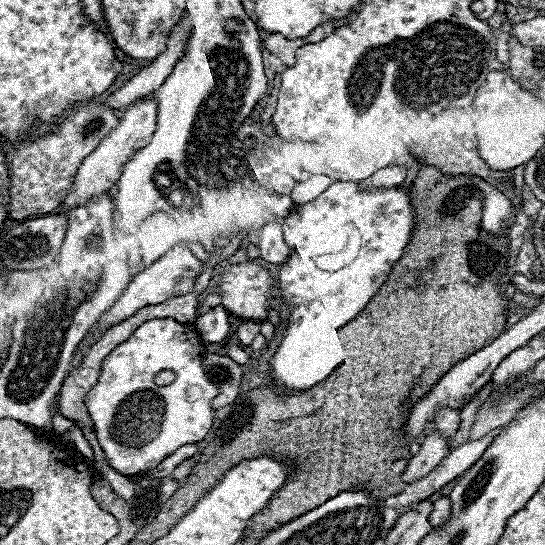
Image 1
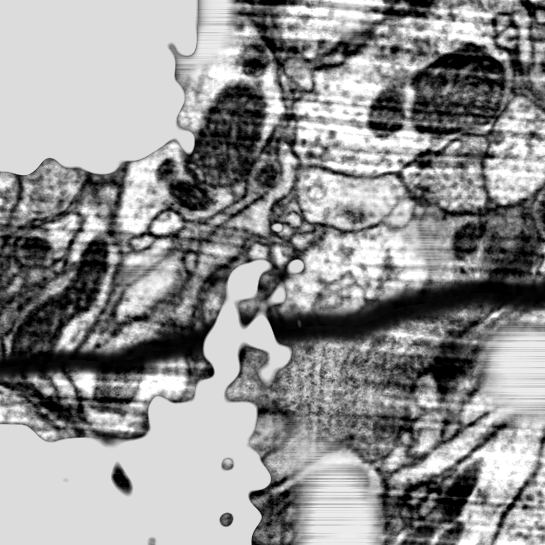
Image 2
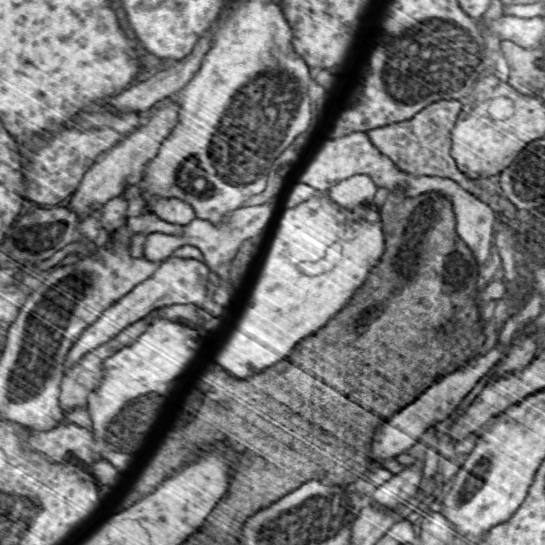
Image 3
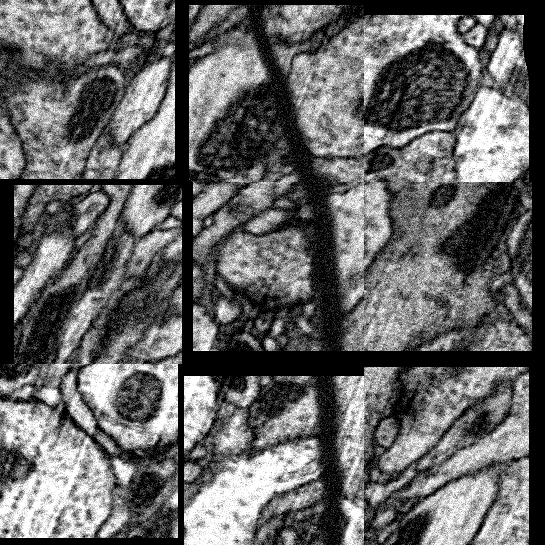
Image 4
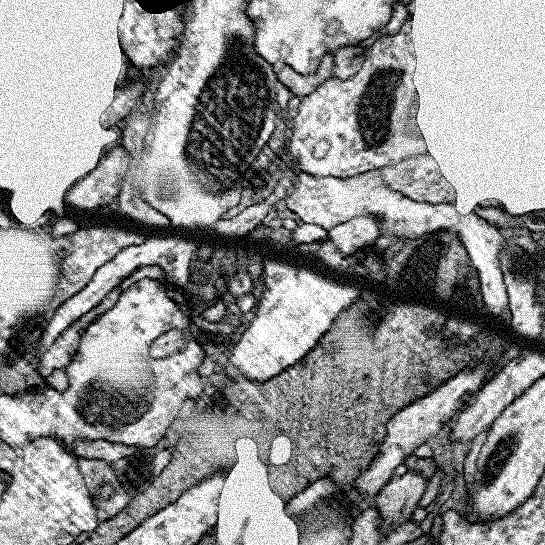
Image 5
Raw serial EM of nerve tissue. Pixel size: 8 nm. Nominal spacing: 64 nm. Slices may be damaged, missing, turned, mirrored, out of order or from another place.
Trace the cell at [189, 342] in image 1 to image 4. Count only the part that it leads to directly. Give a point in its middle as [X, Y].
[143, 404]

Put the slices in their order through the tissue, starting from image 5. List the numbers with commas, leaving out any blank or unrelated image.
5, 3, 1, 2, 4

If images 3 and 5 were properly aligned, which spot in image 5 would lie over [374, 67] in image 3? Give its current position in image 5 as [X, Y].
[401, 100]

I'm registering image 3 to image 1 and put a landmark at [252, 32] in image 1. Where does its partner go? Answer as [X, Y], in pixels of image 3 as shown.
[301, 64]

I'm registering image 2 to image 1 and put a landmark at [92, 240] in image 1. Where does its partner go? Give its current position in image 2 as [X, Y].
[98, 239]

